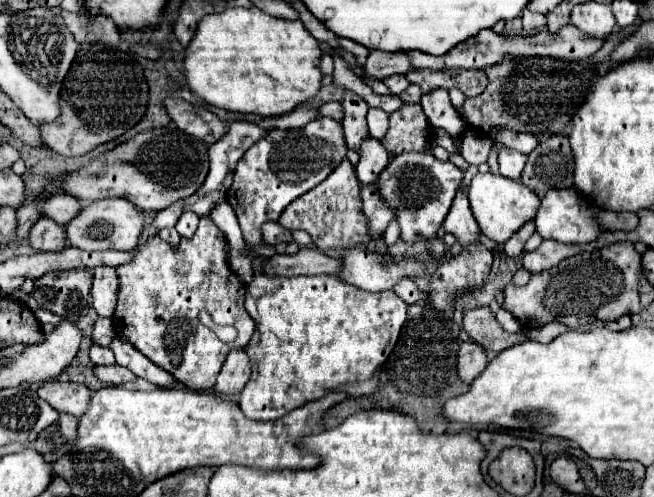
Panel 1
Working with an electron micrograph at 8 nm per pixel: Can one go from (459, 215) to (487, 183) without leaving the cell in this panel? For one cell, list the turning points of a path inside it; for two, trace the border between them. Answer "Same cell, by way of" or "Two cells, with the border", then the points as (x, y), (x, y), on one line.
Two cells, with the border (479, 173), (477, 173), (472, 178), (469, 187), (468, 198), (472, 214), (474, 215), (474, 218), (476, 219), (478, 226), (480, 227), (481, 233)

